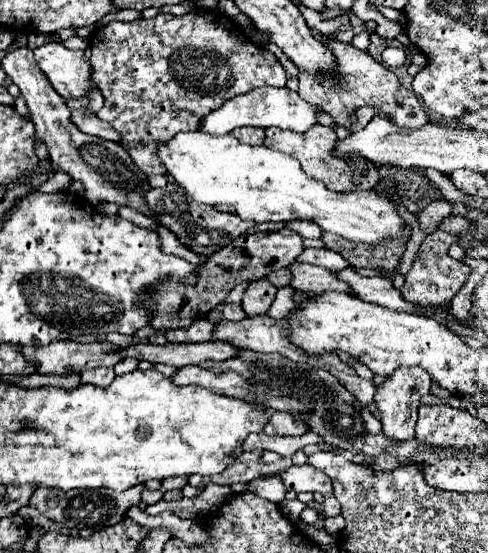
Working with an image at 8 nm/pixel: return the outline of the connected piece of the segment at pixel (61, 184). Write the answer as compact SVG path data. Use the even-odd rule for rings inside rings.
M56 172L54 177L48 179L41 186L37 186L35 191L42 191L45 193L68 191L71 182L72 180L68 174L64 172Z

